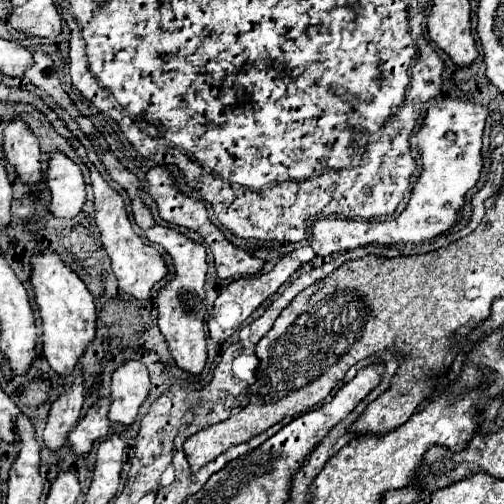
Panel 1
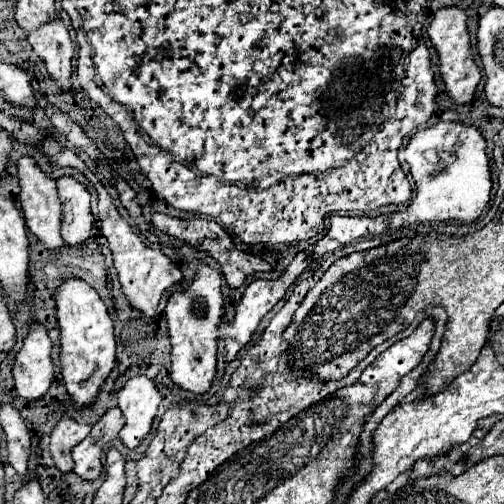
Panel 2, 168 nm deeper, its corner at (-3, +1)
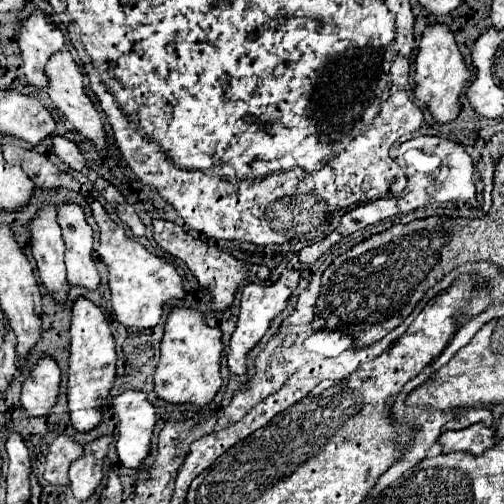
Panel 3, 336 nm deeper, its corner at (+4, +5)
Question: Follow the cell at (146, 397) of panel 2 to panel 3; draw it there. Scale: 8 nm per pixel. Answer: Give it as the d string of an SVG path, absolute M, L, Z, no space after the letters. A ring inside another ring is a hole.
M127 390L113 398L113 410L119 416L119 462L125 468L139 470L151 450L157 412L147 394L137 390Z

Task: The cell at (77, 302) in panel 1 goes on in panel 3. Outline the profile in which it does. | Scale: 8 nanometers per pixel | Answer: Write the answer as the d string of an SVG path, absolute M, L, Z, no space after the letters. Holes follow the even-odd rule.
M77 298L71 310L71 356L69 356L69 384L67 398L71 410L71 424L77 432L93 430L101 420L101 408L107 402L117 374L117 354L113 334L103 312L85 298Z

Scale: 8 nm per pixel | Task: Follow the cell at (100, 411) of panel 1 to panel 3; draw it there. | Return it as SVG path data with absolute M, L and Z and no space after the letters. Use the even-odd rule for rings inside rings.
M103 436L85 446L85 456L75 460L69 470L71 492L77 500L91 498L103 480L103 460L107 456L113 436Z

